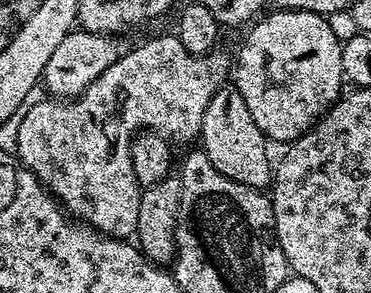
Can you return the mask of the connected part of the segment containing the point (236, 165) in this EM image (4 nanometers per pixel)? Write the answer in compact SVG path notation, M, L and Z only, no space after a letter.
M223 86L215 98L211 98L207 114L203 114L199 144L219 174L258 190L270 187L274 169L271 160L269 164L269 152L265 149L267 137L261 133L259 126L255 126L255 118L251 118L251 110L247 110L247 102L243 102L243 94L239 94L236 87Z

